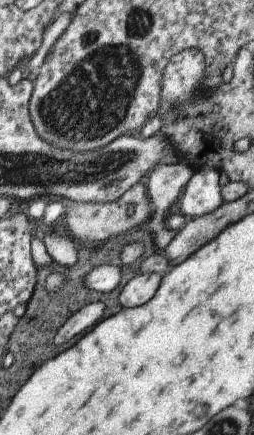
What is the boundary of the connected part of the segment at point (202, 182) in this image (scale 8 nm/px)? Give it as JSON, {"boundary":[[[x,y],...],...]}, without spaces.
{"boundary":[[[213,167],[195,168],[192,171],[192,177],[182,188],[180,214],[187,220],[215,210],[223,203],[220,195],[221,183],[217,169]]]}

